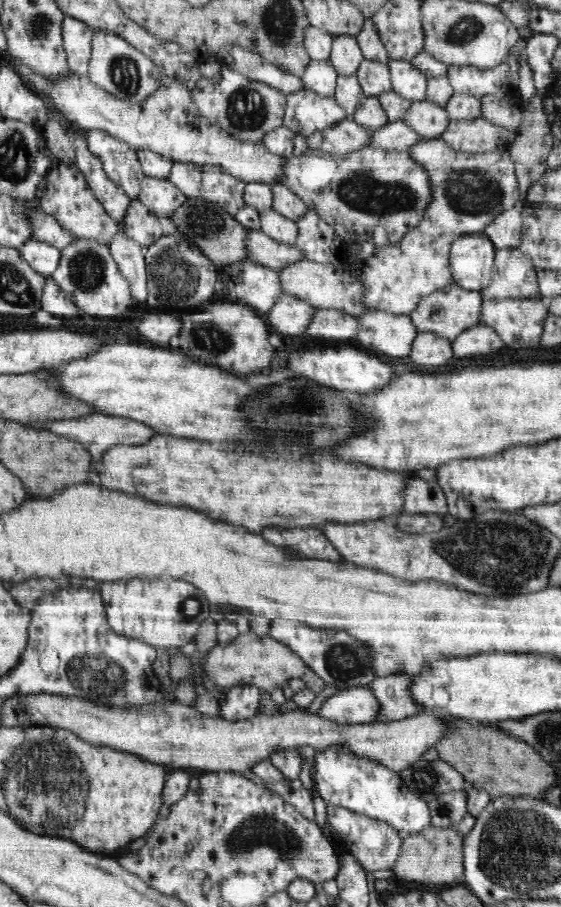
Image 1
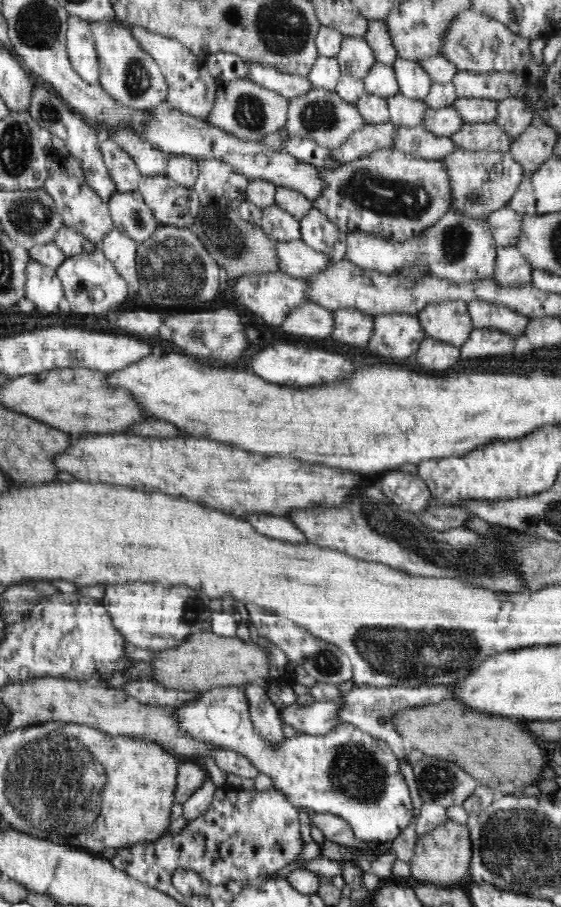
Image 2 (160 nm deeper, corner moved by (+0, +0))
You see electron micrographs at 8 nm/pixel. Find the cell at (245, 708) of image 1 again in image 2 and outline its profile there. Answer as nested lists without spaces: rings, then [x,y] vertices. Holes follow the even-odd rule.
[[[214,687],[198,693],[191,701],[176,708],[182,729],[188,729],[196,739],[204,739],[222,750],[233,750],[245,756],[260,775],[272,779],[272,788],[286,797],[296,808],[309,813],[336,815],[352,827],[354,837],[362,843],[376,845],[394,841],[414,818],[410,790],[402,772],[399,772],[395,752],[385,740],[370,736],[350,723],[340,723],[325,735],[297,734],[285,737],[274,745],[254,730],[249,715],[248,695],[241,687]]]

